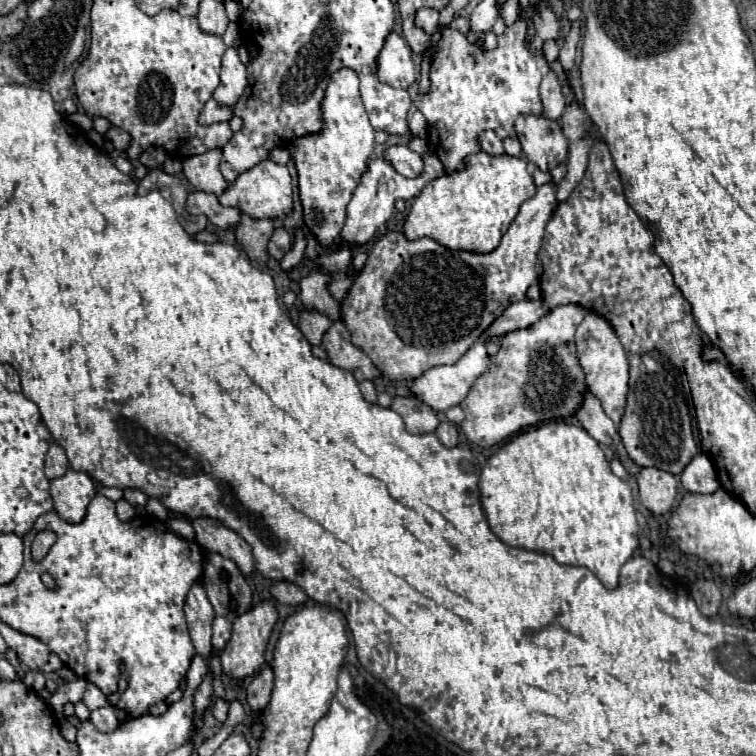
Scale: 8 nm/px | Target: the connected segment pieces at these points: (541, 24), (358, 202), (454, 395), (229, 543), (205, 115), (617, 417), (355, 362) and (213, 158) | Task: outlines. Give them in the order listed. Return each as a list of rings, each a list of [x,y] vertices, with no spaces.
[[[539,8],[533,16],[533,28],[537,28],[537,40],[533,40],[533,48],[541,50],[543,42],[549,38],[559,38],[561,24],[551,8]]]
[[[435,154],[427,155],[423,161],[425,164],[423,174],[419,176],[419,180],[411,180],[411,178],[403,178],[391,166],[391,162],[387,162],[385,158],[371,158],[369,160],[369,168],[367,168],[365,176],[361,178],[357,190],[353,192],[351,202],[347,204],[347,220],[345,220],[345,228],[341,232],[343,244],[347,244],[347,242],[365,244],[367,240],[371,240],[375,230],[381,224],[385,224],[391,218],[391,214],[395,212],[395,200],[399,200],[399,198],[403,198],[403,200],[415,198],[427,182],[444,174],[443,164]]]
[[[477,340],[469,348],[469,352],[465,352],[465,356],[457,364],[451,364],[451,366],[433,366],[427,372],[423,372],[419,378],[415,378],[413,384],[411,384],[411,394],[417,396],[423,404],[433,408],[435,412],[445,412],[451,406],[457,406],[467,396],[467,392],[473,386],[475,378],[481,376],[487,366],[489,366],[489,354],[485,350],[485,342]]]
[[[199,518],[199,544],[209,552],[219,552],[221,556],[233,560],[243,576],[255,574],[255,558],[251,546],[237,532],[225,528],[217,520]]]
[[[211,98],[203,110],[201,110],[201,124],[215,124],[215,122],[229,122],[233,116],[233,108],[231,106],[223,106],[219,104],[215,98]]]
[[[589,314],[581,322],[575,334],[577,342],[577,356],[579,362],[585,370],[587,376],[587,388],[589,392],[601,402],[605,414],[619,424],[623,414],[625,414],[625,398],[627,398],[627,382],[629,382],[629,362],[627,362],[627,352],[623,350],[615,330],[611,324],[599,316],[599,314]]]
[[[341,320],[333,322],[331,328],[325,332],[321,348],[327,352],[327,360],[333,366],[353,372],[357,382],[375,380],[379,376],[379,370],[373,366],[373,362],[351,344],[351,336]]]
[[[209,150],[201,156],[193,156],[183,162],[183,172],[191,182],[191,186],[195,186],[195,190],[217,194],[217,196],[223,194],[223,190],[229,184],[221,176],[219,160],[221,160],[221,150]]]

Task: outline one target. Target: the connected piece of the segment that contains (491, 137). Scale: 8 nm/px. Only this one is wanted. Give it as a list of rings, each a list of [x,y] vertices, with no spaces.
[[[483,132],[481,134],[481,148],[483,148],[483,152],[487,152],[491,156],[503,156],[505,154],[503,142],[495,132]]]

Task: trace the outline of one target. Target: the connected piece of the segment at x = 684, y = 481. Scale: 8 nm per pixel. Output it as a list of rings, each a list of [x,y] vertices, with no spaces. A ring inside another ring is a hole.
[[[697,454],[681,472],[679,482],[685,492],[691,494],[713,494],[719,490],[717,472],[707,454]]]

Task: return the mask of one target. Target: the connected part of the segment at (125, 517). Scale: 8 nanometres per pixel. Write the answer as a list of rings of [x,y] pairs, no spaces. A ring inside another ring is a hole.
[[[127,500],[117,502],[117,516],[121,522],[129,522],[135,516],[135,508]]]

